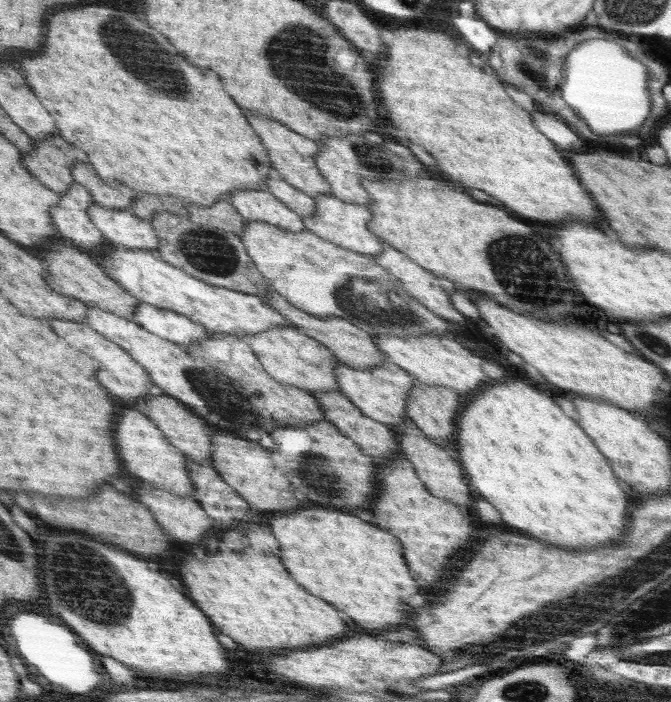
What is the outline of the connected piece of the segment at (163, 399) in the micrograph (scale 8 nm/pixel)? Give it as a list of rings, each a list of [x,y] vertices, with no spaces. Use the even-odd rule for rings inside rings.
[[[165,393],[146,396],[144,400],[135,404],[138,404],[140,406],[138,409],[144,411],[146,416],[156,423],[156,426],[166,435],[168,442],[181,450],[189,460],[212,467],[212,437],[210,437],[209,426],[201,417],[195,415],[178,399]]]

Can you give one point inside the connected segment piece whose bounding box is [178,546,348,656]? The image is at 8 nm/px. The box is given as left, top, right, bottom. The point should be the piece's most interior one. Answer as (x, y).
(279, 615)

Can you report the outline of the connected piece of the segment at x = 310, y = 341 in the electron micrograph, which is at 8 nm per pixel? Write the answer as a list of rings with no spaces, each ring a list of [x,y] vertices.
[[[294,326],[270,328],[270,330],[250,334],[249,346],[264,370],[280,384],[296,386],[312,395],[314,392],[340,391],[334,370],[342,362],[328,350],[328,347]]]

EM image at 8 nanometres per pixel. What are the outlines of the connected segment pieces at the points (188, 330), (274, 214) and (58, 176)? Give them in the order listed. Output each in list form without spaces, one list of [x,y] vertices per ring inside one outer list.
[[[142,302],[136,306],[135,315],[130,320],[148,332],[181,346],[196,344],[214,334],[214,331],[195,323],[183,314]]]
[[[266,189],[234,190],[228,200],[245,220],[272,224],[279,230],[294,233],[306,230],[302,217]]]
[[[60,135],[48,136],[45,140],[34,140],[34,148],[28,154],[22,153],[22,164],[32,173],[46,188],[54,190],[56,194],[68,192],[75,180],[72,178],[74,164],[84,159],[78,148],[74,148],[69,142],[64,142]]]

